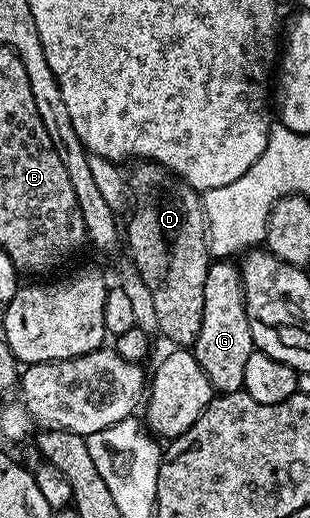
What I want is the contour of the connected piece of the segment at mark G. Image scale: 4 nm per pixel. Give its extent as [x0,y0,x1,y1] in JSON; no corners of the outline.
[193,258,255,393]

